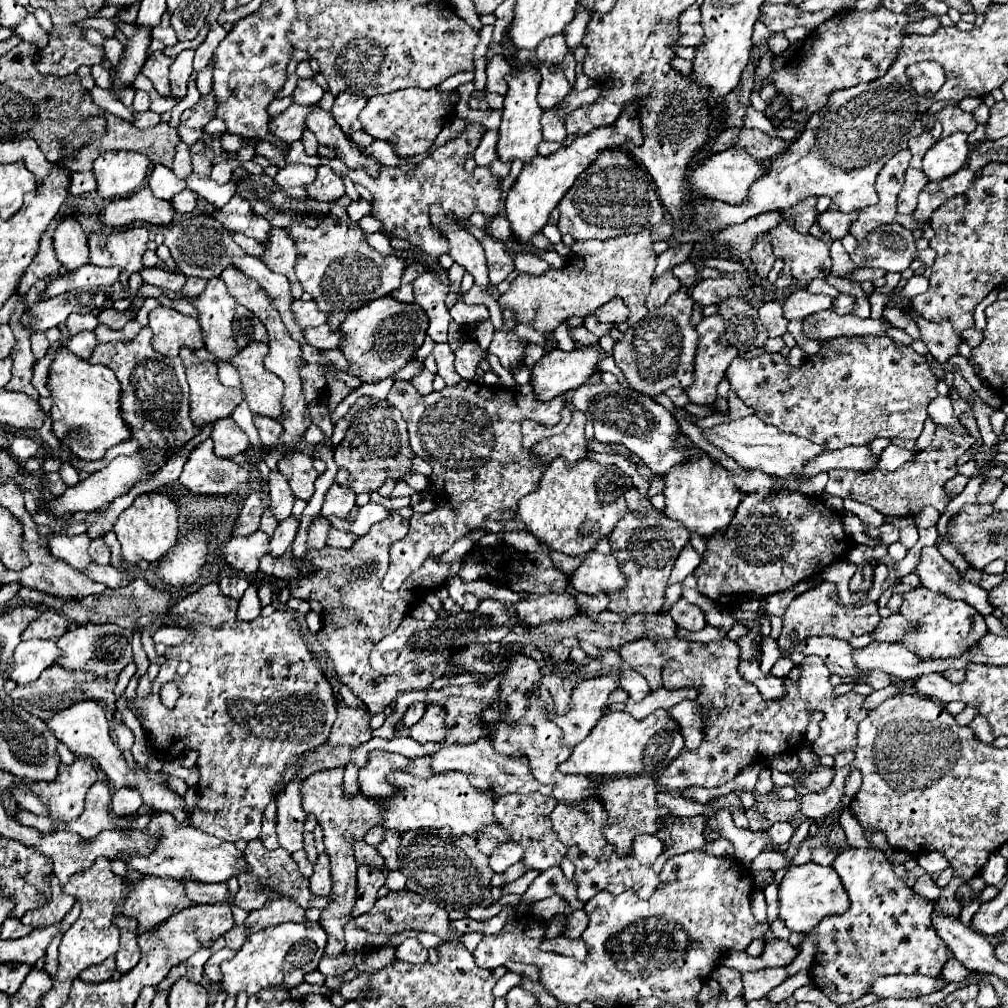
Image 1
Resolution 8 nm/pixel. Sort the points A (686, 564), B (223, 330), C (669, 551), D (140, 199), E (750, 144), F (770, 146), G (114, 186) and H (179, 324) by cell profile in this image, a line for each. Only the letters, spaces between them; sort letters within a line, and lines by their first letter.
A
B
C
D
E F
G
H

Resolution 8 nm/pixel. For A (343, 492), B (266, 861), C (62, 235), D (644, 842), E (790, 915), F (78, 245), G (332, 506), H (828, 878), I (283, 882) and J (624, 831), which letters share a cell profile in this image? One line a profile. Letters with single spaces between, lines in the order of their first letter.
A G
B I
C F
D
E H
J

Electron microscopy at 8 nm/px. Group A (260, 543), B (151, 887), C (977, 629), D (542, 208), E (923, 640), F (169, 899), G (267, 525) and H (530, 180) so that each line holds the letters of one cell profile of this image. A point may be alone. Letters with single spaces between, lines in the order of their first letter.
A
B F
C E
D H
G

